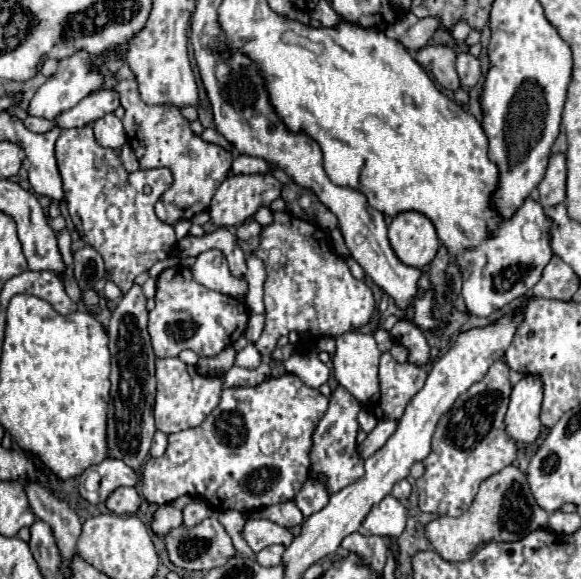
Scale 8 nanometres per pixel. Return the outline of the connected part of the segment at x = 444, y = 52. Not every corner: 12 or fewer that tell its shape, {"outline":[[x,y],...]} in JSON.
{"outline":[[422,47],[414,59],[450,91],[460,89],[456,53]]}

